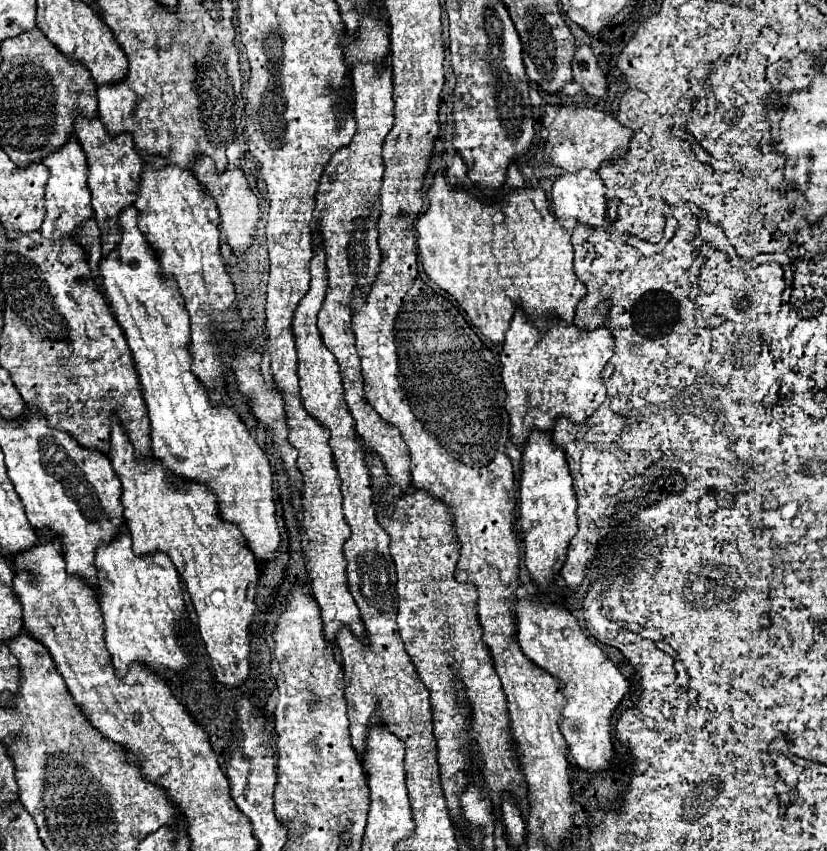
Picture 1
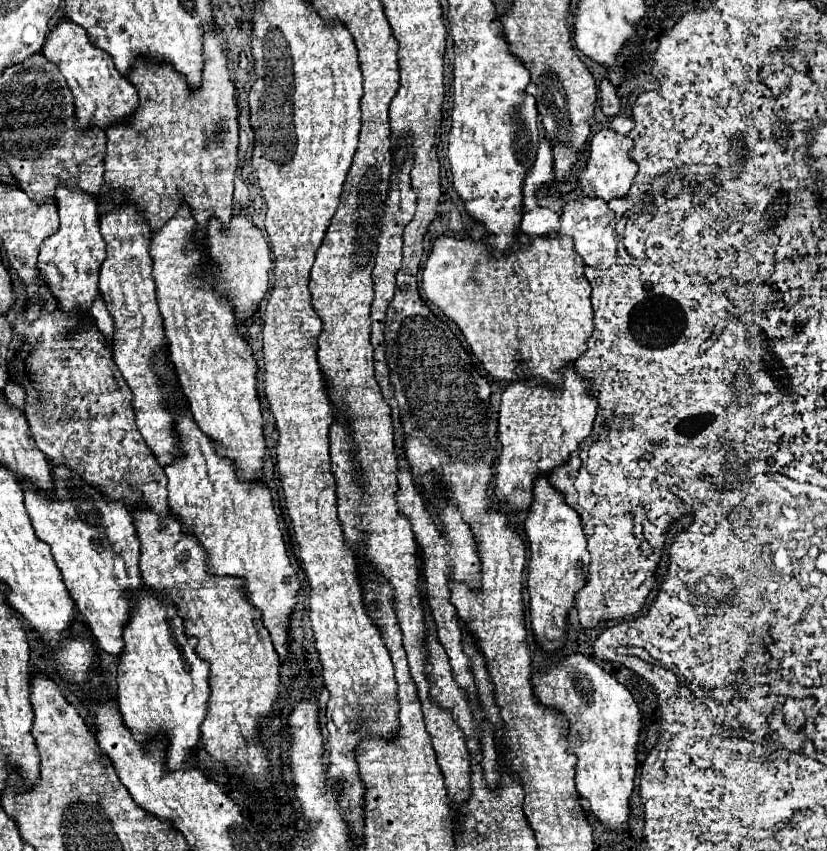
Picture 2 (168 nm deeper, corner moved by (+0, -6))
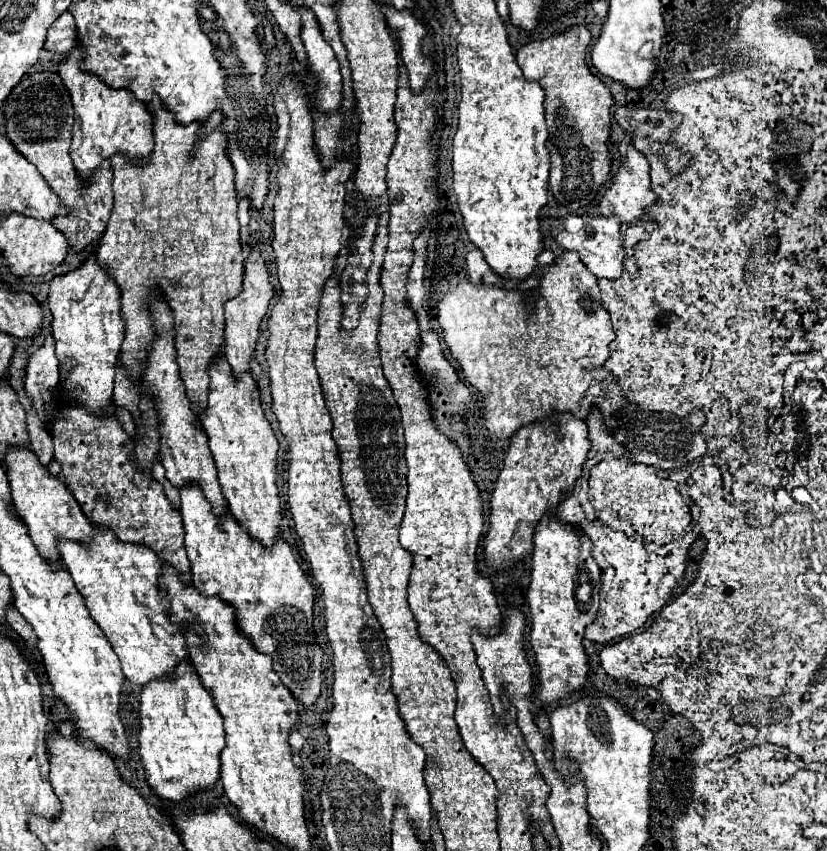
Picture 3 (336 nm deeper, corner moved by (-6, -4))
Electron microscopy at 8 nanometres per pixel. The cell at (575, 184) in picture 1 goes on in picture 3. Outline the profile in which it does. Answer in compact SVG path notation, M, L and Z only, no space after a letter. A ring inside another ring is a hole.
M593 215L587 219L581 231L569 233L561 231L557 235L557 243L563 249L575 249L581 257L581 261L589 267L595 277L605 277L605 279L617 279L623 271L623 259L625 259L625 245L623 245L623 235L619 231L619 219L617 217L603 217L603 215Z

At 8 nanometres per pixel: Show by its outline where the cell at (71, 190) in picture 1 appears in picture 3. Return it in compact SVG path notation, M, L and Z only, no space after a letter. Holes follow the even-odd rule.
M91 253L81 265L69 273L57 275L49 281L49 309L53 315L53 337L57 341L55 355L59 359L63 395L71 403L85 405L89 413L99 413L111 403L115 381L115 359L125 337L125 325L121 317L119 287L111 281L111 273L97 265L97 253Z

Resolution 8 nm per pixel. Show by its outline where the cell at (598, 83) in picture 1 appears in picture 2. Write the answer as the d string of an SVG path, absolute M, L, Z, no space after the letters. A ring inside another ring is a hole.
M607 79L599 85L599 103L601 103L601 109L603 109L605 117L619 115L619 99L617 99L615 87Z

